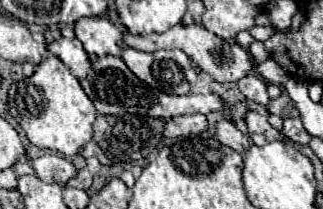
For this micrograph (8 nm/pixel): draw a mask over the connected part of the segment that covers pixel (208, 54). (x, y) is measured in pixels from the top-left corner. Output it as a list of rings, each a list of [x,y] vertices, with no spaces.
[[[176,24],[162,34],[150,34],[150,36],[134,36],[130,32],[124,32],[124,42],[126,42],[126,46],[132,46],[142,52],[154,52],[160,48],[180,48],[200,66],[202,72],[206,72],[208,76],[212,76],[212,80],[216,80],[220,84],[238,82],[246,74],[254,72],[254,66],[256,66],[250,52],[244,50],[238,42],[226,42],[226,40],[218,38],[216,34],[210,34],[210,30],[206,30],[202,24],[190,24],[190,26]]]

